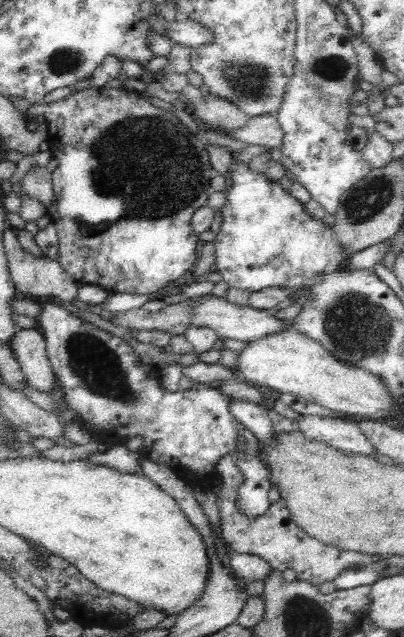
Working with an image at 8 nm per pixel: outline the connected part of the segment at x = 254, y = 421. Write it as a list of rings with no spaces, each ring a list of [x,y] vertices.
[[[236,400],[230,407],[233,417],[241,421],[245,428],[251,430],[260,440],[260,444],[271,444],[275,438],[275,430],[273,428],[268,410],[262,405],[245,400]]]

